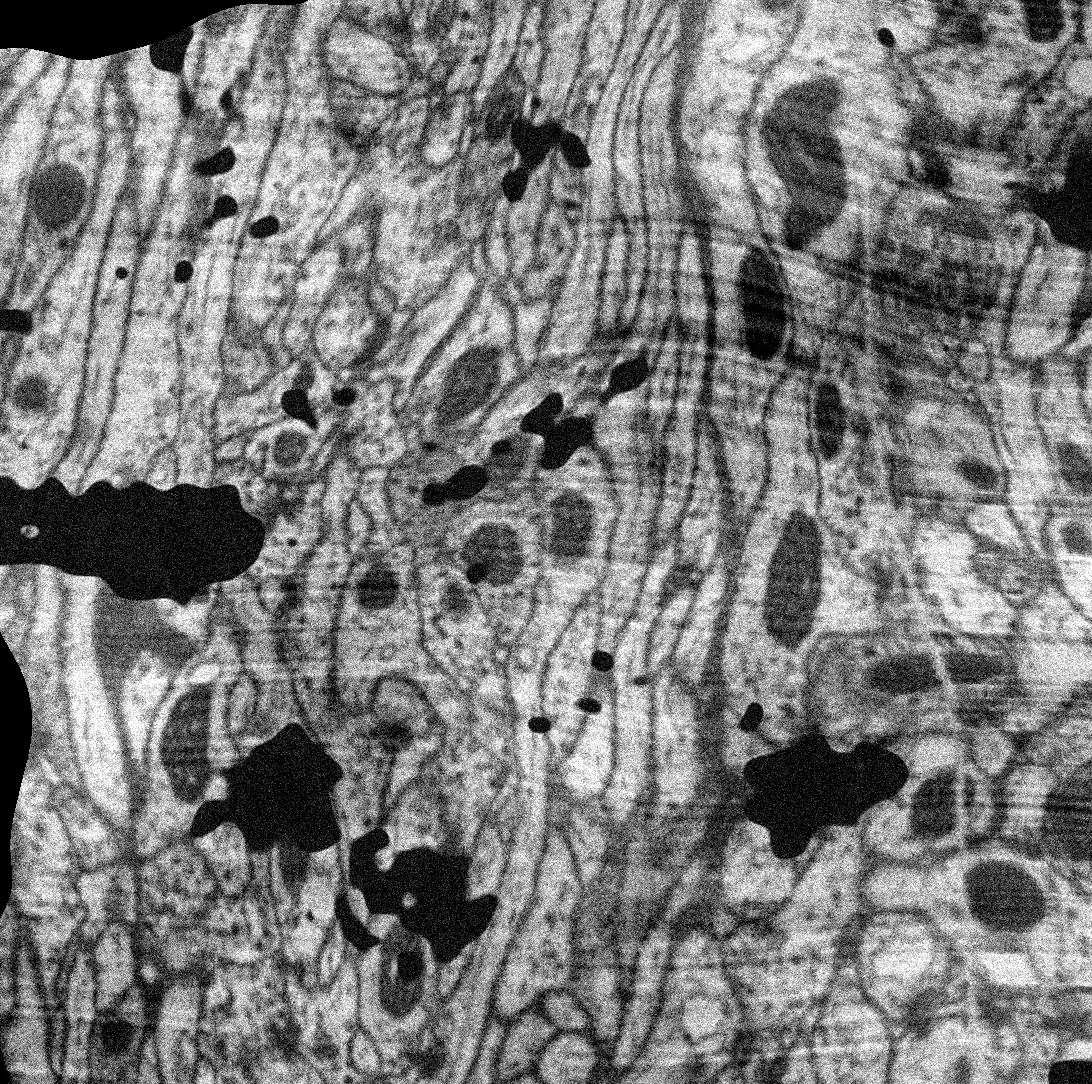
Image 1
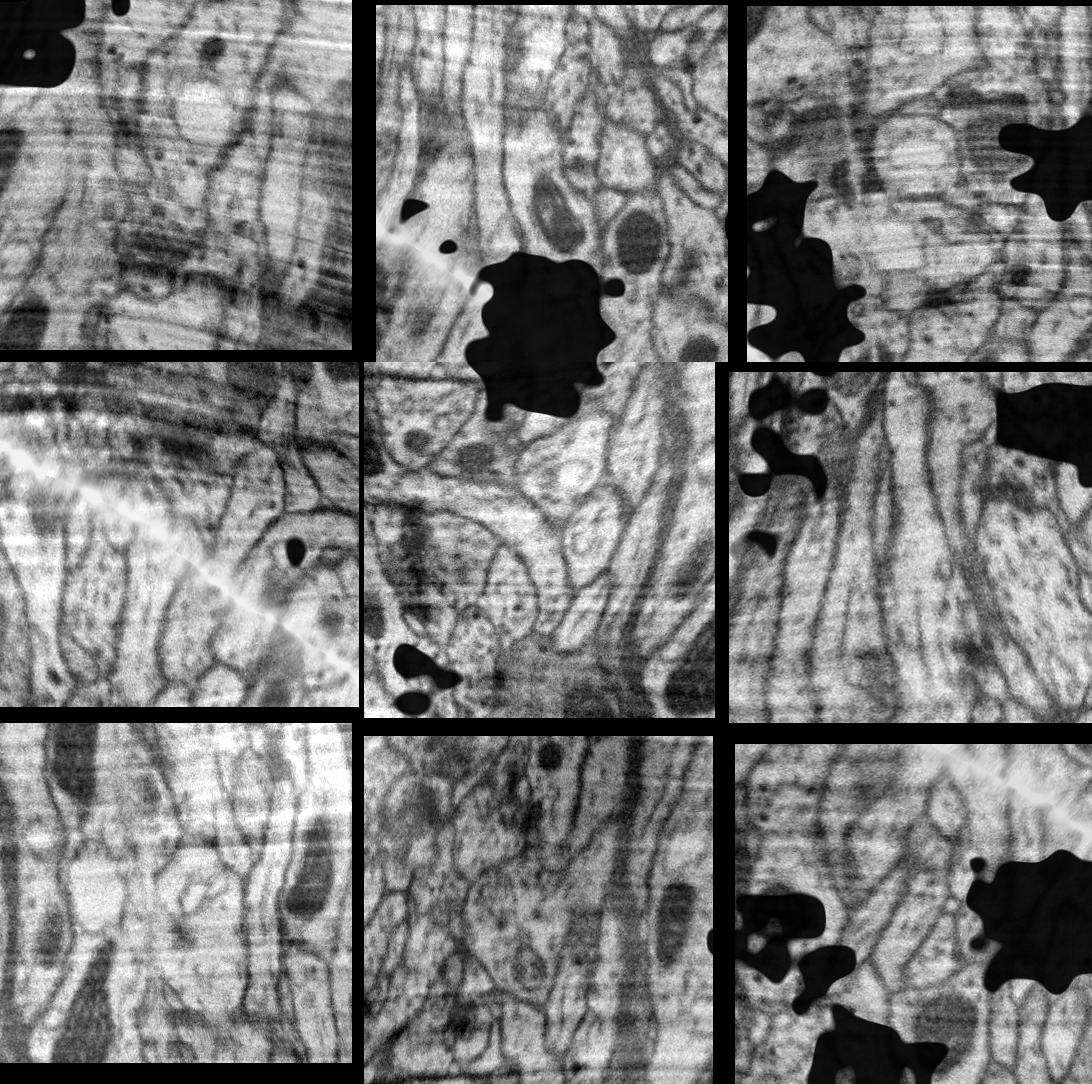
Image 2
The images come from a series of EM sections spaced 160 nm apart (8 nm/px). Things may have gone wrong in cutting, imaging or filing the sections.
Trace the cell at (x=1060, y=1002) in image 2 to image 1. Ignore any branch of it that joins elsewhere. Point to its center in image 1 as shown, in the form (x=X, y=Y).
(x=365, y=1058)

